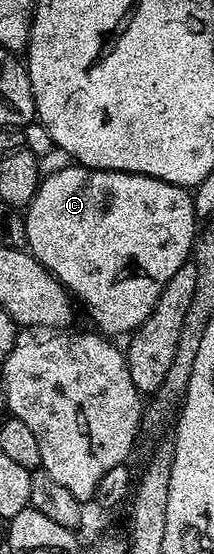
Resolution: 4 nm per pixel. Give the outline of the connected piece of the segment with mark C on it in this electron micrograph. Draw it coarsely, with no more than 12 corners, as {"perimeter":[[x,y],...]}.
{"perimeter":[[69,165],[26,247],[129,336],[191,258],[194,196]]}

